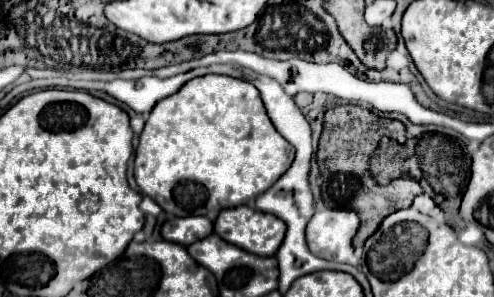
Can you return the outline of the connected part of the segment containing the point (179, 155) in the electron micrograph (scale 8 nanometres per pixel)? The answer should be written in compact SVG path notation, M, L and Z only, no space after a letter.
M208 74L186 82L174 96L160 100L140 134L134 178L142 194L150 196L172 216L204 216L194 212L226 210L264 194L294 162L294 146L284 140L266 114L260 92L252 82Z

